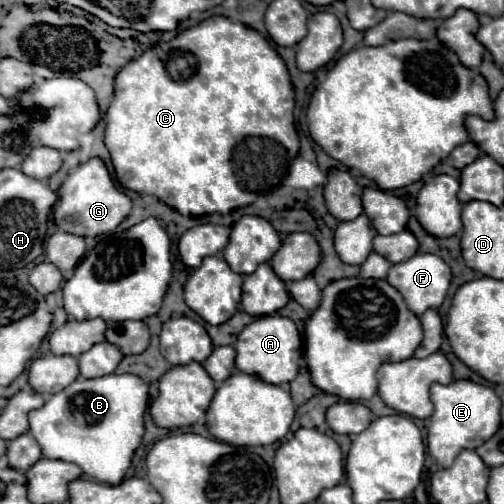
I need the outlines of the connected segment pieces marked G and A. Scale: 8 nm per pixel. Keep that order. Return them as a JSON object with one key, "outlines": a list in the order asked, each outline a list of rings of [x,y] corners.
{"outlines":[[[[92,158],[80,164],[74,172],[66,176],[58,190],[58,200],[54,204],[54,222],[58,230],[76,236],[98,236],[112,232],[132,210],[132,200],[114,184],[106,164],[100,158]]],[[[262,316],[250,322],[236,340],[236,368],[240,372],[258,374],[270,384],[284,384],[296,378],[298,360],[302,356],[302,340],[296,324],[284,316]]]]}

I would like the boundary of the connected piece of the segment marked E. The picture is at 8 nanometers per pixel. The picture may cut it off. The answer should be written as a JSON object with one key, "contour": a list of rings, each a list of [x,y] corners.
{"contour":[[[454,380],[450,384],[436,382],[430,386],[430,398],[434,402],[434,414],[428,426],[428,452],[442,468],[450,468],[462,448],[478,448],[500,428],[500,398],[490,386],[472,380]]]}

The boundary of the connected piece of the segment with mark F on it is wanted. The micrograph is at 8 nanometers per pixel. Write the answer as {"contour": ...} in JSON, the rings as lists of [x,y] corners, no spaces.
{"contour":[[[414,254],[406,262],[394,264],[388,272],[386,282],[390,282],[390,286],[394,286],[406,298],[406,304],[410,306],[410,310],[420,316],[428,308],[438,308],[444,302],[448,286],[450,286],[450,278],[452,278],[450,268],[440,256],[436,256],[436,254]]]}

